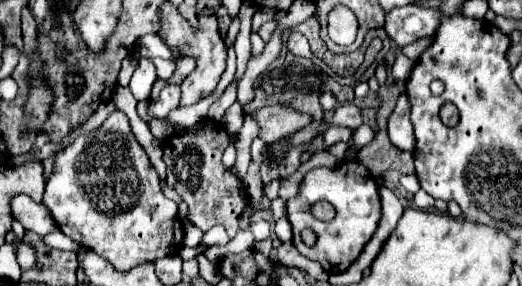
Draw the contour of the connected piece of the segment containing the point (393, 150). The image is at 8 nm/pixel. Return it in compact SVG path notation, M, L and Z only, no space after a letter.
M379 123L377 135L371 143L367 143L365 147L361 147L357 159L369 169L369 173L373 177L383 175L389 169L397 169L405 175L413 175L413 153L411 151L401 151L397 147L391 145L389 137L387 137L387 127L385 123Z

